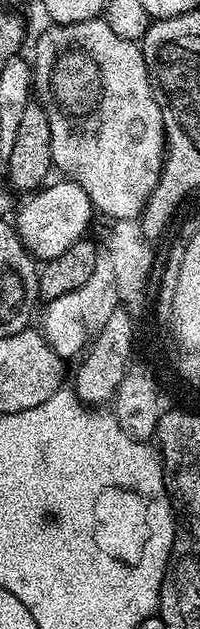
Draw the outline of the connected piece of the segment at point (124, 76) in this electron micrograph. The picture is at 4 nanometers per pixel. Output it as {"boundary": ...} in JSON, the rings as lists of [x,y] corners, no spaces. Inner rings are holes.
{"boundary":[[[101,18],[76,22],[75,24],[51,23],[50,29],[44,30],[38,36],[38,42],[32,54],[32,66],[40,66],[40,62],[46,62],[46,50],[50,46],[50,40],[58,40],[60,34],[66,34],[66,48],[74,54],[74,48],[78,48],[78,40],[84,40],[84,44],[92,50],[96,58],[108,58],[108,124],[106,124],[106,144],[92,146],[84,142],[82,132],[60,132],[60,120],[50,117],[54,128],[50,131],[50,158],[55,169],[58,168],[63,177],[75,180],[88,194],[95,209],[104,215],[110,215],[114,219],[138,220],[145,207],[146,201],[154,193],[164,174],[164,149],[166,146],[166,131],[162,121],[162,111],[154,97],[154,91],[148,78],[148,70],[144,66],[141,47],[133,40],[125,40],[109,28]],[[112,72],[118,74],[116,82],[112,80]]]}

